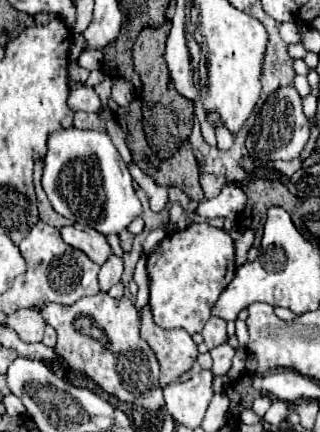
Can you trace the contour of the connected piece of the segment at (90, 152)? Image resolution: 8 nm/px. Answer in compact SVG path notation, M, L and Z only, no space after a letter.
M68 128L50 134L42 188L52 208L64 218L92 226L102 234L120 234L142 212L132 184L134 180L106 130Z

